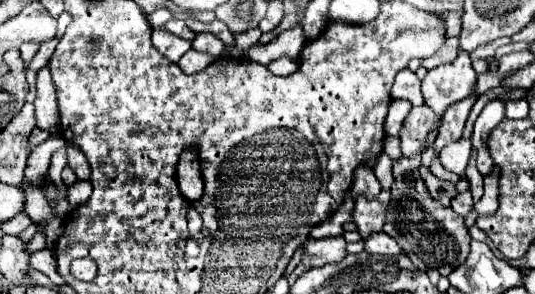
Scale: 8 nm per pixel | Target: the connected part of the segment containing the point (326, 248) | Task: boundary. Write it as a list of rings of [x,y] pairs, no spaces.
[[[332,236],[322,240],[308,240],[304,244],[304,258],[312,258],[312,266],[324,266],[330,262],[340,262],[346,256],[344,236]]]

